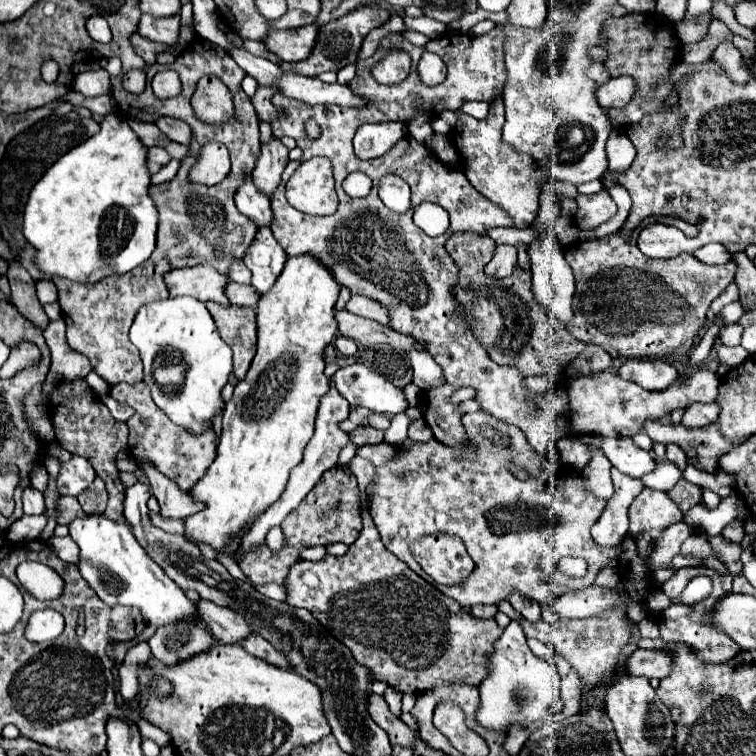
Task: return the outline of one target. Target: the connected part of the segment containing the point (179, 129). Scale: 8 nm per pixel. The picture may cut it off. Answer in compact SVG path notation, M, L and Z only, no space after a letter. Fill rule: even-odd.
M162 117L156 121L156 127L172 141L176 143L182 143L182 145L188 145L190 143L190 137L192 137L192 131L190 127L184 123L184 121L178 121L178 119L172 119L172 117Z

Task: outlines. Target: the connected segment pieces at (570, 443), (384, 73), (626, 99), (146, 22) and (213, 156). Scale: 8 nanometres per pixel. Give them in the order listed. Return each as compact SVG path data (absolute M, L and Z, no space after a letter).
M570 437L570 439L562 439L556 443L560 457L570 457L570 469L578 469L582 471L588 461L592 459L590 449L578 439L578 437Z
M386 57L382 63L372 67L372 77L382 85L400 83L410 73L410 57Z
M622 75L600 85L596 91L596 99L602 109L626 107L634 99L634 91L636 91L634 79L630 79L628 75Z
M142 15L140 29L138 29L140 35L144 35L152 41L166 43L166 45L174 45L178 41L178 31L180 31L180 15L172 15L166 19Z
M210 141L202 145L194 167L190 169L188 181L202 183L202 185L216 185L220 183L230 171L230 157L228 149L222 143Z

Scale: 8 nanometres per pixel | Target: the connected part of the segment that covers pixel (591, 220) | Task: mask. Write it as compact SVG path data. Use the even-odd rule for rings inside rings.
M606 189L594 195L578 195L576 203L578 203L578 213L574 221L578 229L596 229L616 213L616 203L612 201Z

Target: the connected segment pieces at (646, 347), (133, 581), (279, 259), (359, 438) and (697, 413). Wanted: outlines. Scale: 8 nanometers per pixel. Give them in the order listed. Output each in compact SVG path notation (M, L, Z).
M640 223L630 233L630 239L624 239L622 233L614 233L602 239L576 241L566 247L564 255L576 277L576 291L572 307L574 319L570 319L570 323L566 323L564 327L584 343L616 347L622 357L684 355L692 349L692 341L704 325L710 303L734 281L736 263L730 261L726 265L710 267L698 263L698 259L694 259L692 253L680 253L672 259L652 261L644 257L636 247L638 233L644 229L644 225L646 223Z
M88 515L76 517L68 525L72 541L80 547L80 559L76 563L84 581L92 587L92 591L106 603L106 605L128 605L138 607L150 625L168 625L176 623L184 617L194 615L194 603L186 599L182 589L164 575L164 571L150 561L146 551L138 545L132 531L124 523L110 521L104 515Z
M260 227L244 255L244 265L252 273L252 285L260 295L268 293L270 287L276 283L286 259L288 257L282 245L274 239L272 231L268 227Z
M369 425L361 426L350 432L351 441L356 445L377 444L384 441L384 432Z
M694 403L690 407L686 407L686 413L682 417L682 425L684 427L704 427L704 425L710 425L718 419L720 411L718 411L718 405L716 403Z

